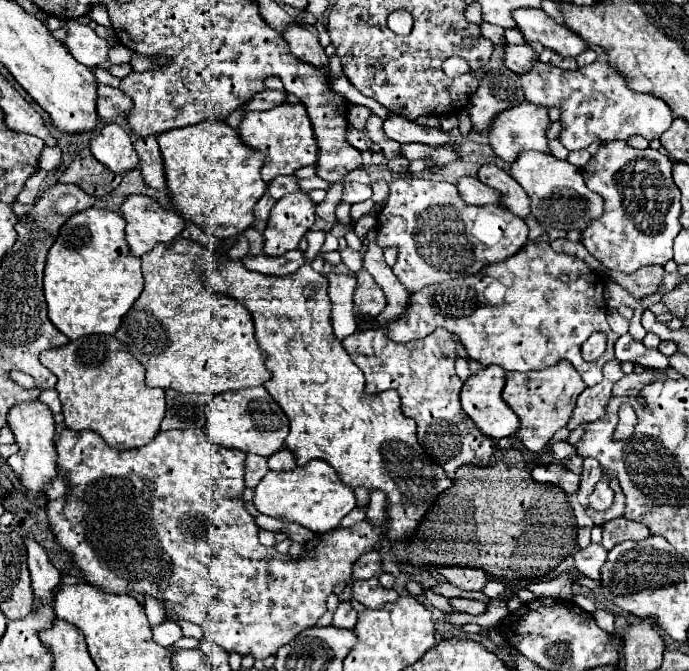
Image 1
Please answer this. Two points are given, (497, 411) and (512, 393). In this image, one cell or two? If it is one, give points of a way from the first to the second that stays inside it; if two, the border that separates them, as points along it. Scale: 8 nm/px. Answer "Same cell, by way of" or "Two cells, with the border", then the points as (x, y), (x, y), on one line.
Two cells, with the border (506, 371), (506, 382), (502, 391), (502, 397), (504, 403), (507, 403), (507, 406), (518, 416), (519, 429), (516, 435)

